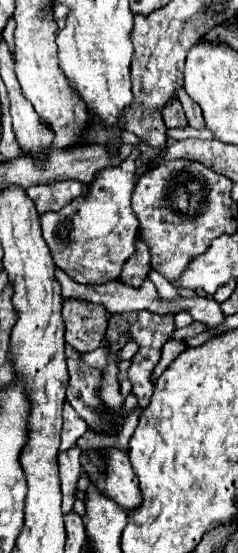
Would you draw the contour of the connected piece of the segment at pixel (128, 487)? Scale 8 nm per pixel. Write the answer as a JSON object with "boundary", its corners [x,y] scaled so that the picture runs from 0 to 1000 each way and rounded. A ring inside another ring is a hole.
{"boundary":[[[458,810],[433,814],[433,828],[441,828],[450,857],[424,857],[391,839],[374,839],[366,821],[340,821],[340,839],[357,854],[399,868],[416,886],[466,897],[525,922],[567,922],[576,915],[592,915],[584,872],[567,864],[534,817],[500,810]]]}

